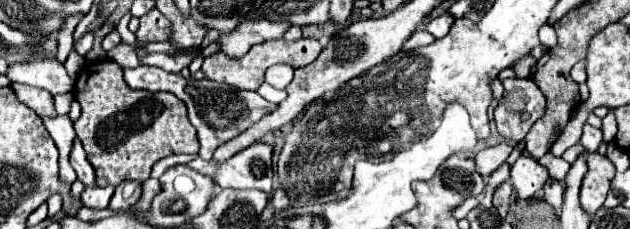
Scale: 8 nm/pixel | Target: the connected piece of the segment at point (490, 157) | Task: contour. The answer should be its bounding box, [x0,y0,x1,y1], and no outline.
[476,143,514,177]

